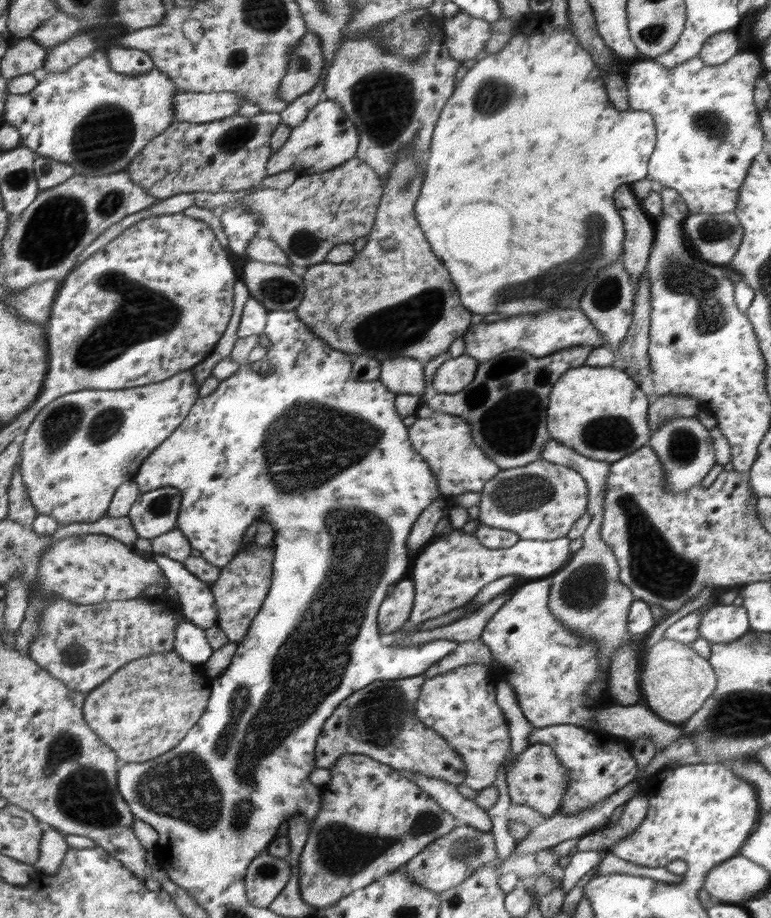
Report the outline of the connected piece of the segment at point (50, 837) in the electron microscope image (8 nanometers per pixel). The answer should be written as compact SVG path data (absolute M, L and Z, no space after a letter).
M45 826L40 844L41 854L34 864L37 874L56 874L69 848L64 833L54 827Z

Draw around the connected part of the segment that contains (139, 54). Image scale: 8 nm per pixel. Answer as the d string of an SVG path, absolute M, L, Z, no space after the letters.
M112 47L108 50L110 69L128 76L148 75L154 69L150 55L143 50L126 47Z

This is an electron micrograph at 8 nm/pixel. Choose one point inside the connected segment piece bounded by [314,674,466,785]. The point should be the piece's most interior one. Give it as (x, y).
(379, 721)

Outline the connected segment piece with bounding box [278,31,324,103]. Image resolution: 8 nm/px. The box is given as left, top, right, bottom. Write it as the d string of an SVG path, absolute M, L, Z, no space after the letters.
M311 31L300 39L288 60L288 71L282 78L279 97L287 103L310 92L324 70L324 55L319 38Z

